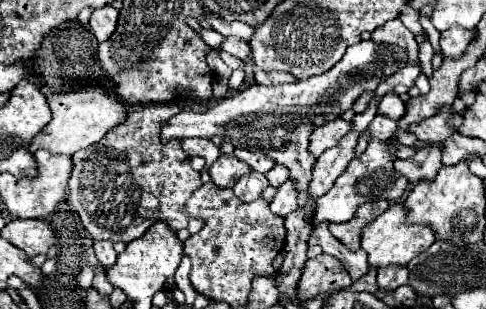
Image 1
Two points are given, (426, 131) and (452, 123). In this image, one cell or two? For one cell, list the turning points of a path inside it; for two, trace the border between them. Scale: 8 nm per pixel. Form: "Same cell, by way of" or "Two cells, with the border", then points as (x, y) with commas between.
Same cell, by way of (439, 129)

